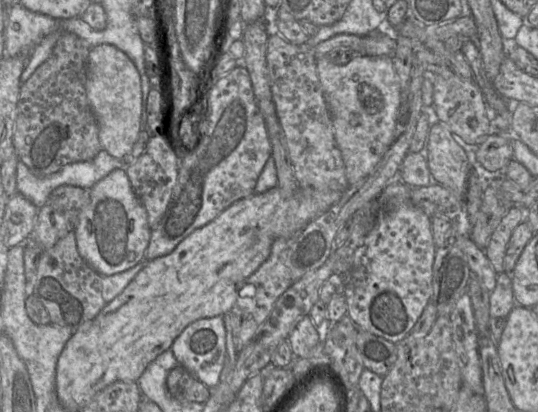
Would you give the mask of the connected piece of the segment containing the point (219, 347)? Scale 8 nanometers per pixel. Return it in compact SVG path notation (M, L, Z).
M223 316L198 319L184 328L172 343L170 349L179 365L212 389L220 382L221 371L226 358L226 330Z

